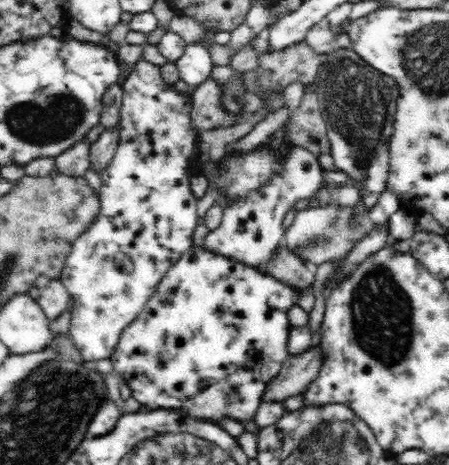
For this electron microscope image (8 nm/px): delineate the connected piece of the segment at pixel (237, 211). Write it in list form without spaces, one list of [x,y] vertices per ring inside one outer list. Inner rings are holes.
[[[291,146],[287,151],[287,162],[283,162],[283,174],[266,182],[267,186],[263,185],[263,194],[251,194],[251,198],[243,197],[243,202],[235,202],[231,210],[224,210],[221,224],[209,230],[201,246],[207,251],[214,251],[215,254],[235,259],[243,265],[266,273],[265,263],[276,253],[279,240],[285,232],[283,219],[287,212],[298,200],[310,199],[323,186],[323,170],[317,159],[306,148]]]

